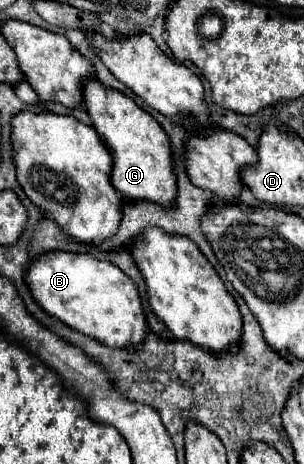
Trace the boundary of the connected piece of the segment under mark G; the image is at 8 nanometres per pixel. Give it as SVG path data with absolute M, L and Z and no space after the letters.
M94 78L84 86L84 106L96 132L114 156L112 184L122 194L122 198L130 202L148 200L164 208L172 206L176 202L176 174L172 166L170 140L162 126L132 98L118 90L106 88Z

